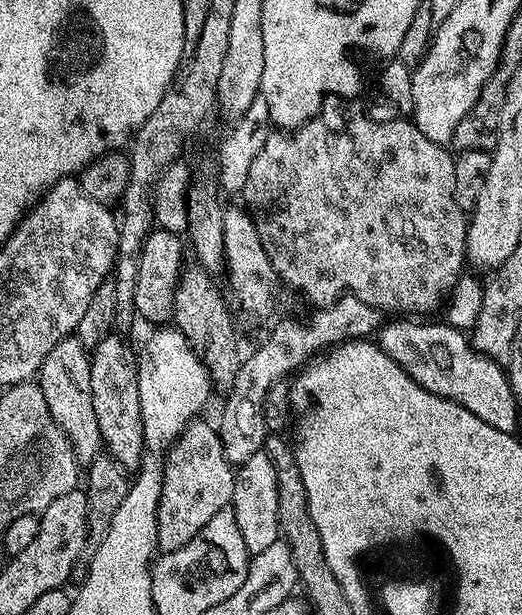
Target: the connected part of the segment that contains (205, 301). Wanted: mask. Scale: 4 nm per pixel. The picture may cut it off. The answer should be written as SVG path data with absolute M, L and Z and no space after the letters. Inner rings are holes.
M184 265L175 289L173 326L185 336L185 340L191 345L191 351L203 361L205 368L211 373L212 387L219 389L220 386L220 391L226 392L239 371L241 353L239 354L239 338L235 335L235 324L227 311L228 301L224 291L221 292L215 287L215 281L204 266Z

